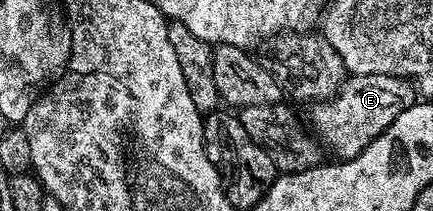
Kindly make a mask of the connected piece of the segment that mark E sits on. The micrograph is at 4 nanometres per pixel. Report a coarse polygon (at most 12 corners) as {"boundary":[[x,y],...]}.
{"boundary":[[350,76],[317,105],[335,157],[359,156],[409,104],[409,79]]}

